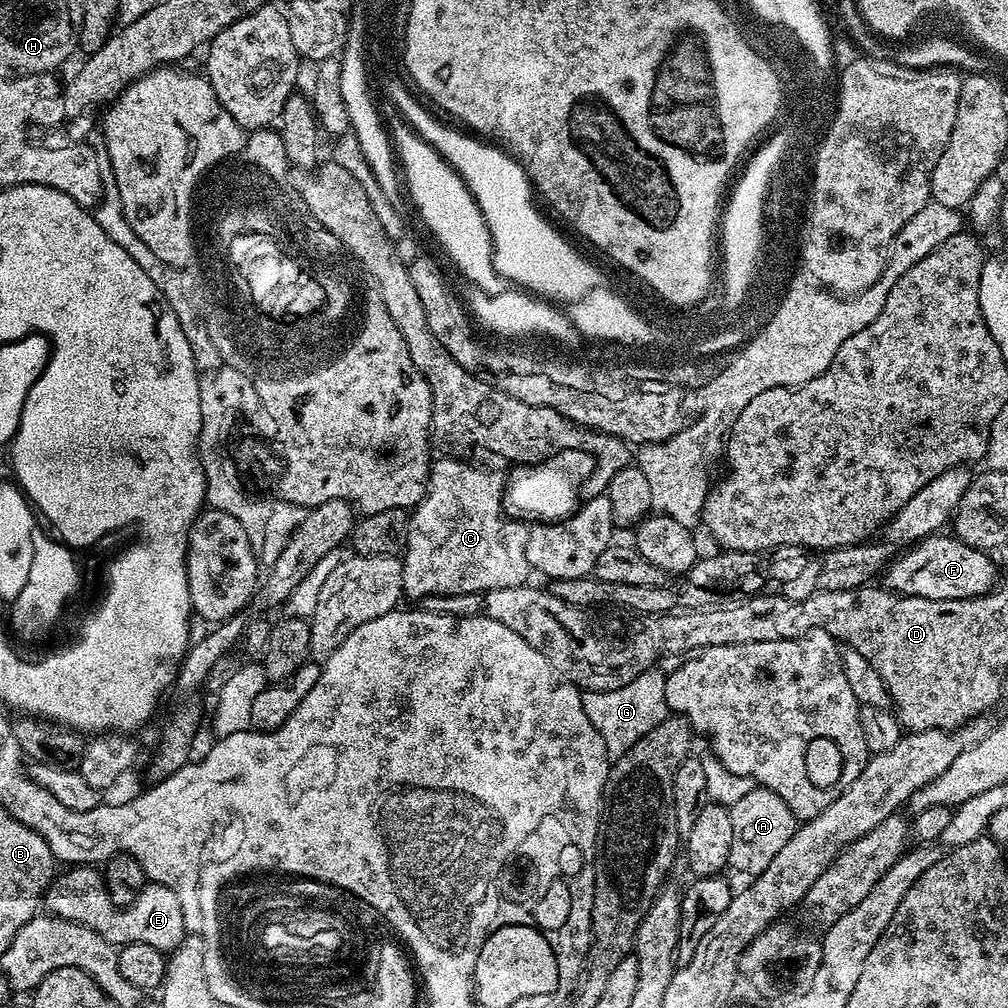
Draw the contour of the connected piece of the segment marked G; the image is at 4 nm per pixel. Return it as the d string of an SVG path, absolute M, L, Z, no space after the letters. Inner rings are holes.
M649 670L638 674L634 682L622 686L618 690L609 692L584 692L582 695L582 706L586 710L586 718L602 734L602 742L606 746L609 757L621 756L642 734L650 734L658 722L662 722L669 716L668 703L666 702L666 676L662 671Z

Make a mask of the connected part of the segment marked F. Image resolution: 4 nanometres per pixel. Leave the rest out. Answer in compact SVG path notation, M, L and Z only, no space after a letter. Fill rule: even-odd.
M944 535L926 536L904 550L906 552L901 556L899 553L883 573L883 583L902 596L921 596L935 600L969 600L971 596L982 596L992 591L997 583L998 565L982 550L963 544L951 535Z

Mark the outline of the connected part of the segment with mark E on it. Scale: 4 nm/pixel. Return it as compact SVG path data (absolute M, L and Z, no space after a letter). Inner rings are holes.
M72 866L62 872L49 884L42 901L43 907L51 915L85 924L113 946L146 942L146 946L154 946L154 950L171 954L184 940L186 935L184 911L174 890L148 882L134 902L118 906L110 898L99 867Z

